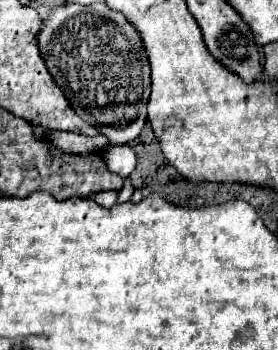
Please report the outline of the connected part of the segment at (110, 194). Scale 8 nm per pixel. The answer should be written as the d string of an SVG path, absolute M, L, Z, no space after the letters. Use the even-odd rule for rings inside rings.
M106 190L106 192L98 192L98 194L90 194L88 198L92 198L94 202L98 202L98 204L110 208L110 206L116 204L116 196L118 196L118 192L114 192L114 190Z

